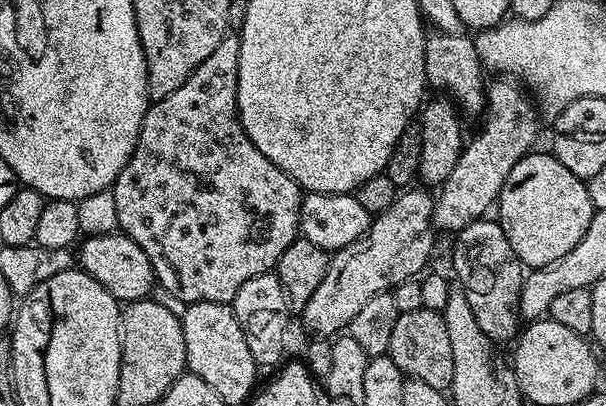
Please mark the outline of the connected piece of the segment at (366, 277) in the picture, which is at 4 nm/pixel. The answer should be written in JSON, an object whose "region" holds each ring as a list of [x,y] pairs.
{"region":[[[429,190],[401,192],[386,211],[373,216],[370,228],[352,245],[330,255],[328,273],[300,312],[302,323],[318,337],[334,337],[345,332],[352,317],[376,293],[393,292],[396,285],[421,276],[434,251],[433,224],[435,196]]]}

